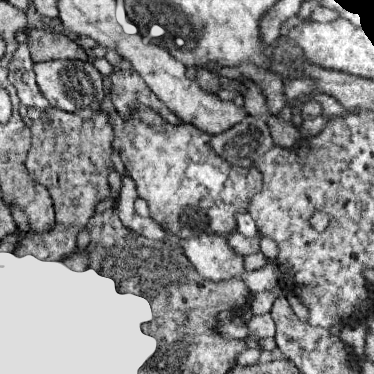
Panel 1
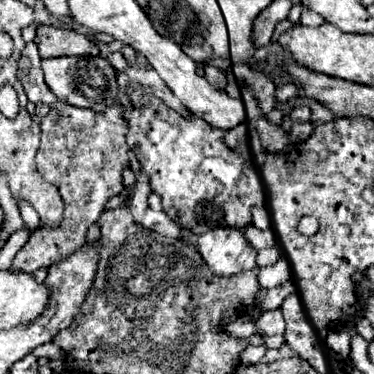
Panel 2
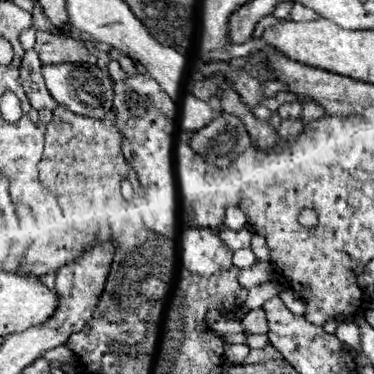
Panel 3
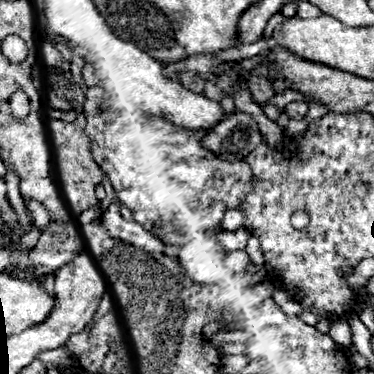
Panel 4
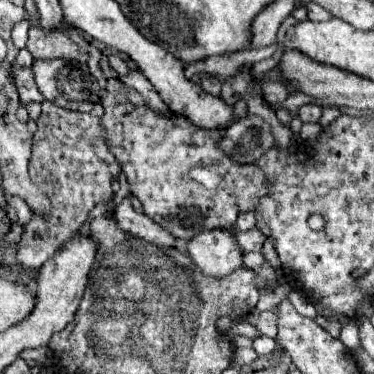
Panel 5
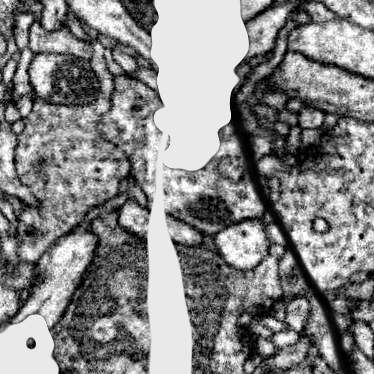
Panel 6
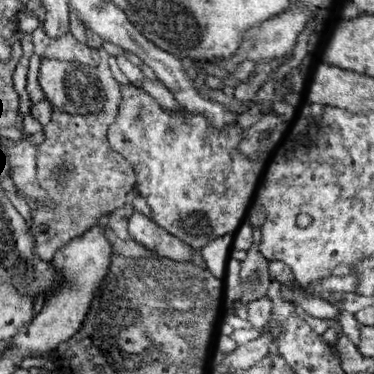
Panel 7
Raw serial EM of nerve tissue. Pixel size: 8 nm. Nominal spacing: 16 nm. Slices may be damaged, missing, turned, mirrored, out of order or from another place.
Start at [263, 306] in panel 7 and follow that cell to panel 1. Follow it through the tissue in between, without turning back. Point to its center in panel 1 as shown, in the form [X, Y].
[262, 327]

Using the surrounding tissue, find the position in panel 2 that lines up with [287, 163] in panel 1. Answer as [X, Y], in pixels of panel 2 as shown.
[275, 168]

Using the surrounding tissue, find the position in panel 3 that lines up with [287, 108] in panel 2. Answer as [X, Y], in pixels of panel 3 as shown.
[276, 103]

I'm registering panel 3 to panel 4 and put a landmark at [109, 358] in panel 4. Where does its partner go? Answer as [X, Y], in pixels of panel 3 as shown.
[107, 358]

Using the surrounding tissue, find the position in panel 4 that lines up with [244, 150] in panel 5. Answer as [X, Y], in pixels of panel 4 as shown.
[233, 147]

